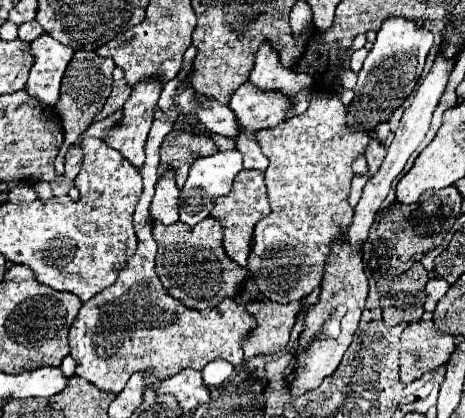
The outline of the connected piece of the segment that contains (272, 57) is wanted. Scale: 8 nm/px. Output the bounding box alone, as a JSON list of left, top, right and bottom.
[249,40,315,96]

